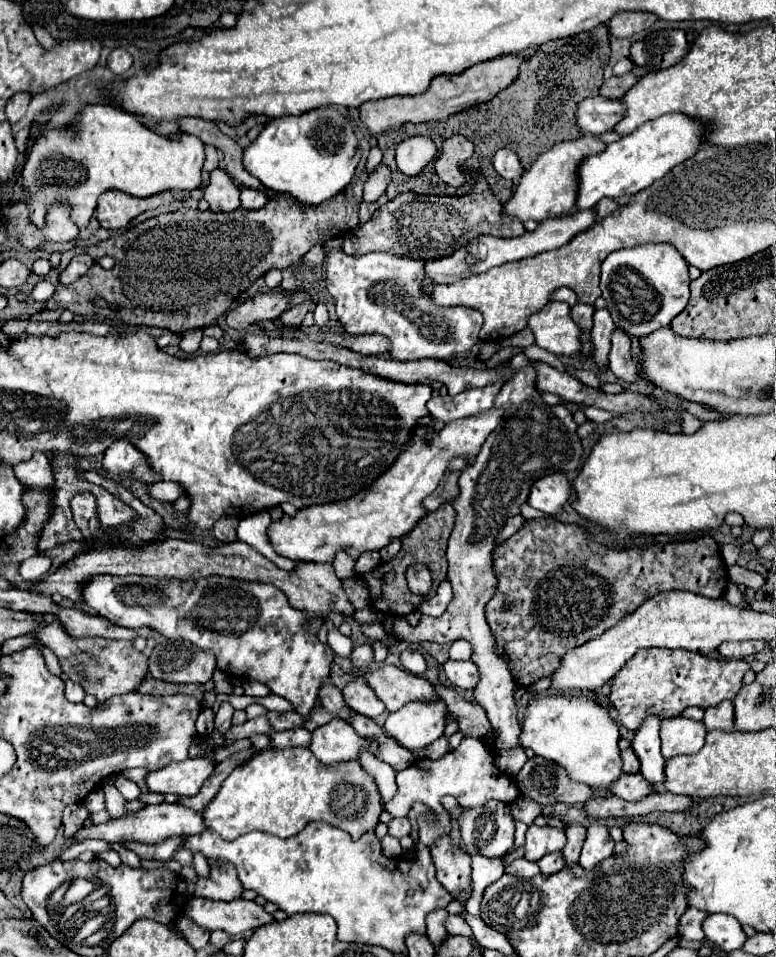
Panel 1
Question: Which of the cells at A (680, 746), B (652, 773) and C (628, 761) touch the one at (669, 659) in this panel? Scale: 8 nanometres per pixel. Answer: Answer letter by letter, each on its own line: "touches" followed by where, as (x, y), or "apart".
A: touches (671, 717)
B: touches (648, 717)
C: apart

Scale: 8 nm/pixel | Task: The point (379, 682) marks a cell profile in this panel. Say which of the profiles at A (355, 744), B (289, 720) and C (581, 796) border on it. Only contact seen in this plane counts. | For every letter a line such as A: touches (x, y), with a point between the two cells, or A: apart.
A: apart
B: apart
C: apart

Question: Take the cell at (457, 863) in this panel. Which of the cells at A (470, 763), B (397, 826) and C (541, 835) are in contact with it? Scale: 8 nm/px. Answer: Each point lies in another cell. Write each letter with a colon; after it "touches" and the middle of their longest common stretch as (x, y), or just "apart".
A: touches (437, 839)
B: apart
C: apart

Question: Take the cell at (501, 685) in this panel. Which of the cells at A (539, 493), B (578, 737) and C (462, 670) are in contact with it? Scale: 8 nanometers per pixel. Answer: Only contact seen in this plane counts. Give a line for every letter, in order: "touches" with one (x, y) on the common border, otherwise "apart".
A: touches (539, 479)
B: touches (519, 735)
C: touches (477, 671)

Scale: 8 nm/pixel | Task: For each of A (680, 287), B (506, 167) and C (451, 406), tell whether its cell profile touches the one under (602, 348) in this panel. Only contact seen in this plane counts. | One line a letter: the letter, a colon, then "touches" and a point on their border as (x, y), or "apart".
A: touches (611, 317)
B: apart
C: apart

